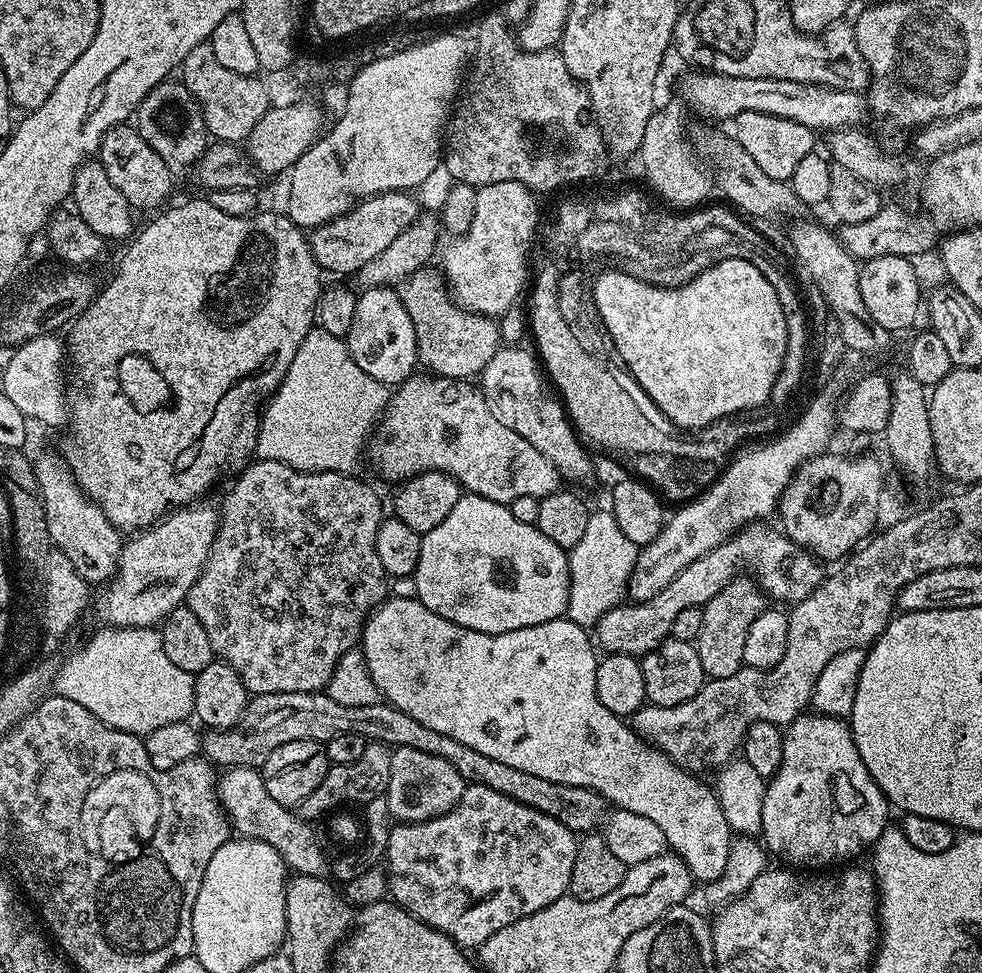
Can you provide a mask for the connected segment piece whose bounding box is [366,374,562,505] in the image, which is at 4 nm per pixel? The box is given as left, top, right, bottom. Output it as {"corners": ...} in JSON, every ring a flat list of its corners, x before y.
{"corners":[[435,374,420,375,409,376,391,393,388,407,366,445,367,459,372,459,373,466,386,479,403,482,419,472,445,472,460,483,465,493,507,505,514,502,514,498,549,496,551,492,561,491,562,474,554,462,550,462,542,450,534,450,522,434,510,430,510,426,502,426,502,422,490,414,484,393,475,383]]}

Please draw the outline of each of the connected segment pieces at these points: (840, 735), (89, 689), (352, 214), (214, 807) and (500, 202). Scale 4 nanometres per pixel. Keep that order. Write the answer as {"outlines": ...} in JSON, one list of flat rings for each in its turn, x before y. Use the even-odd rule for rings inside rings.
{"outlines":[[[801,714,787,725,786,731,783,733,784,749,782,750,782,762,778,766,778,770,767,781,764,790,764,801,762,802,762,833,763,843,766,845,767,851,773,857,785,856,788,860,793,860,793,865,804,866,800,864,828,864,831,860,848,860,851,856,859,854,863,848,871,849,875,845,877,838,882,834,884,828,889,827,888,812,890,813,890,805,888,799,882,794,882,790,878,786,878,782,874,782,874,778,870,778,870,770,866,770,866,766,862,762,862,754,858,754,858,746,854,746,854,738,852,737,852,729,847,719,838,716,821,716,819,714]],[[110,628,99,629,92,641,81,652,76,652,54,676,55,695,74,698,78,706,86,706,102,723,131,734,147,734,166,726,166,722,188,720,194,713,193,673,182,670,170,662,166,650,162,650,162,638,156,628]],[[407,191,377,192,367,200,353,204,352,209,329,224,319,224,311,229,310,243,317,264,325,273,337,272,340,278,359,272,366,262,378,258,378,254,382,254,382,250,386,250,386,246,390,246,390,242,394,242,394,238,398,238,398,234,402,234,402,230,406,230,406,226,421,215,422,208,416,205,412,196,415,195]],[[195,756,186,762,178,762,178,766,160,769,156,780,160,781,160,796,164,796,164,805,160,807,162,814,154,818,154,827,150,835,156,839,156,848,164,852,164,860,172,864,172,872,180,876,180,880,202,880,206,874,206,866,210,866,210,858,218,854,218,850,230,838,228,815,220,804,216,794,218,772,211,760]],[[507,180,506,182,490,182,489,184,477,187,477,201,475,203,474,222,471,223,470,228,460,235,453,235,448,245,443,245,442,251,438,256,438,264,442,269,442,275,452,293,452,299,456,301,460,307,465,308,467,312,476,312,479,316,491,316,493,318,499,318,503,316,506,310,510,310,510,306,514,306,521,299,519,296,525,295,526,286,524,290,524,283,526,285,530,280,530,253,533,251,534,244,532,246,532,239,537,239,538,230,536,234,536,227,540,224,540,204,538,201,537,193,533,192,531,188,527,188,522,182,514,182,513,180]]]}

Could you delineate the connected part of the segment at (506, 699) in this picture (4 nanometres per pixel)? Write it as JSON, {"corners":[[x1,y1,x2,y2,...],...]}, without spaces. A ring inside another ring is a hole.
{"corners":[[392,596,385,599,384,603,377,604,369,612,368,619,364,621,362,651,367,667,372,665,372,644,456,644,456,728,439,728,438,734,446,734,446,738,454,738,454,742,462,742,462,746,470,746,470,750,478,750,478,754,486,754,486,758,494,758,497,762,506,762,506,766,514,766,514,770,522,770,525,774,534,774,537,778,550,778,550,782,562,782,566,786,589,788,609,802,613,809,630,810,630,814,642,814,642,818,650,818,650,822,655,822,658,830,662,830,665,845,675,855,680,856,682,862,686,862,693,881,711,882,718,879,722,870,726,870,726,858,729,857,734,833,732,827,726,822,726,814,722,814,722,806,718,802,713,785,711,783,703,784,700,781,703,779,699,775,687,772,685,768,677,766,667,754,659,752,648,741,641,738,625,717,614,715,610,710,606,710,606,706,602,706,602,702,598,702,597,649,594,647,593,637,574,621,561,618,542,622,538,626,526,626,522,630,510,630,506,634,482,634,442,618,438,614,434,614,434,610,426,610,426,606,422,606,420,600]]}

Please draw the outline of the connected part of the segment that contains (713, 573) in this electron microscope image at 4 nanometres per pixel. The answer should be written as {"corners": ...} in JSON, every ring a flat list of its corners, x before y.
{"corners":[[768,522,750,524,724,544,702,554,698,562,690,562,690,566,679,572,674,582,662,590,662,594,654,594,654,598,639,602,621,602,610,609,597,622,594,636,599,647,605,648,605,653,624,652,628,656,643,658,663,640,671,637,674,618,678,618,680,611,708,604,718,590,725,588,741,574,751,574,760,585,761,592,771,599,773,596,776,599,773,601,791,606,802,602,802,598,809,596,824,581,826,569,820,564,823,563,817,557,794,543,779,527,771,528]]}

